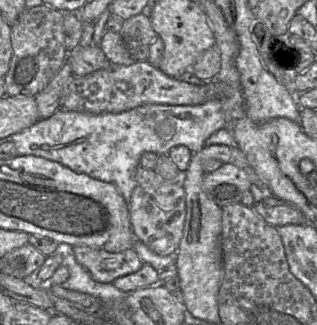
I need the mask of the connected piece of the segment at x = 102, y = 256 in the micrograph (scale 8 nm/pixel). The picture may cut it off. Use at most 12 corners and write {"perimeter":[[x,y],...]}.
{"perimeter":[[75,245],[93,280],[113,283],[144,264],[133,248],[113,253]]}

